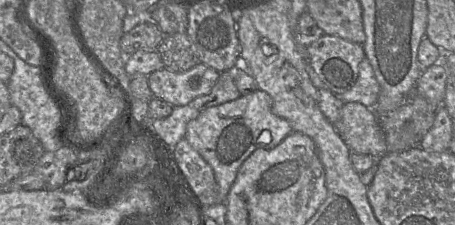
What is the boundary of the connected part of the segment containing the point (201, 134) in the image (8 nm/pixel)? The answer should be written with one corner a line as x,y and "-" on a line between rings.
257,89
252,93
240,96
236,100
200,111
198,117
187,124
185,138
192,148
197,151
213,169
219,191
222,196
224,196
225,200
236,179
240,166
253,151
259,148
272,149
293,132
287,120
273,114
272,105
272,97
265,91

